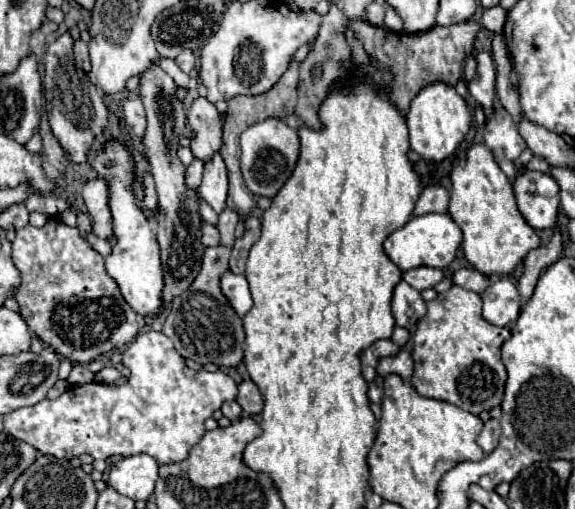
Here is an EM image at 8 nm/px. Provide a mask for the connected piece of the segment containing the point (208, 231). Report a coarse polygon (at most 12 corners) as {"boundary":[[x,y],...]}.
{"boundary":[[201,220],[202,242],[219,246],[219,230]]}

